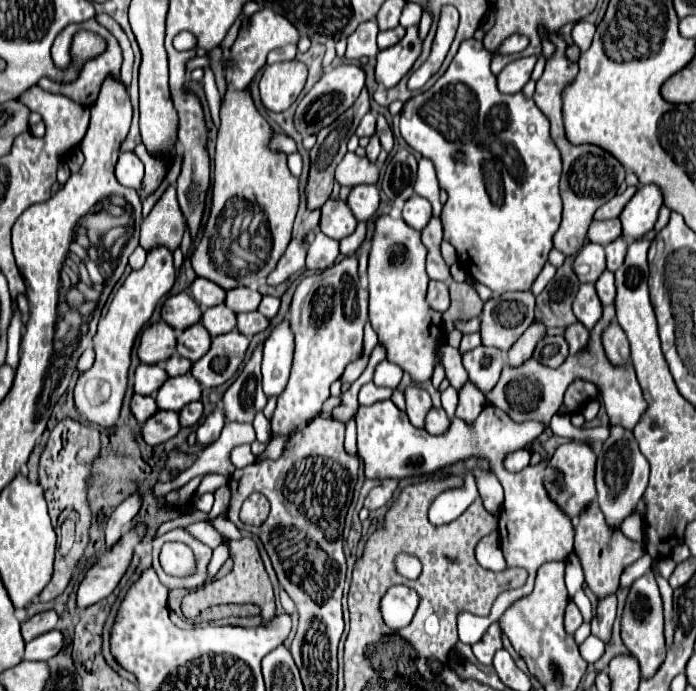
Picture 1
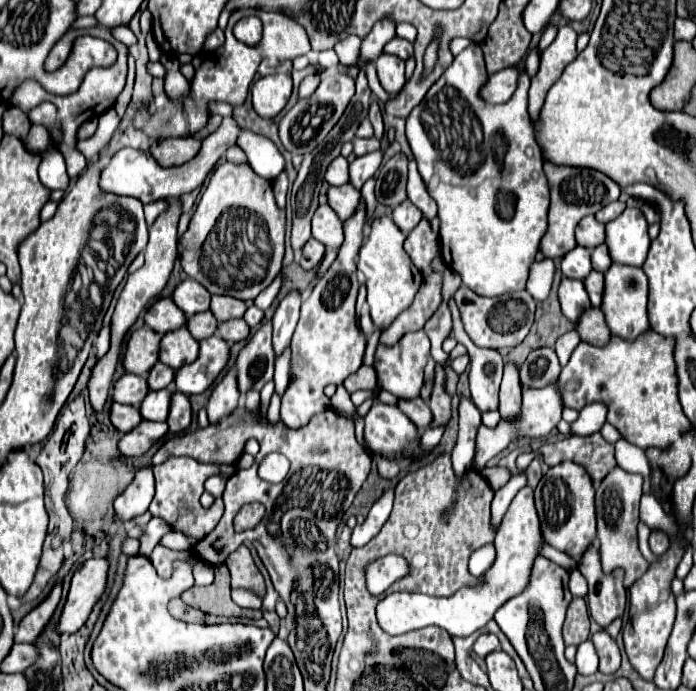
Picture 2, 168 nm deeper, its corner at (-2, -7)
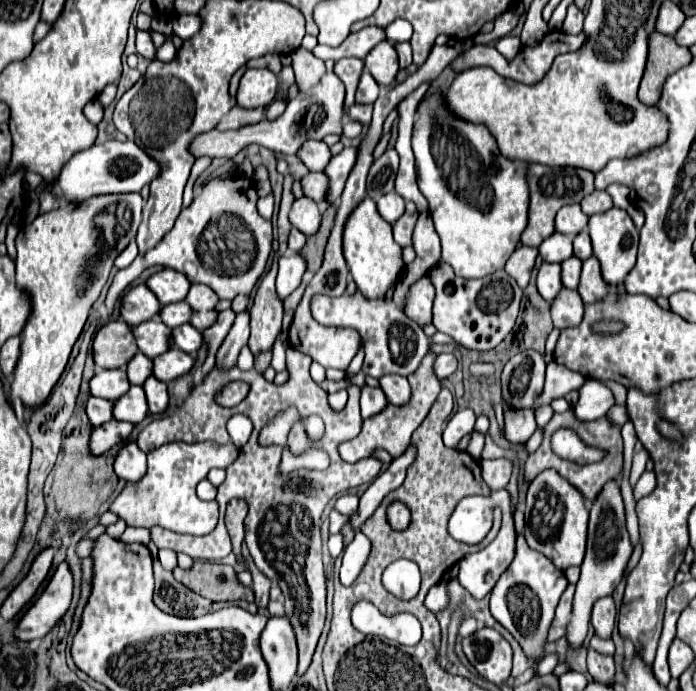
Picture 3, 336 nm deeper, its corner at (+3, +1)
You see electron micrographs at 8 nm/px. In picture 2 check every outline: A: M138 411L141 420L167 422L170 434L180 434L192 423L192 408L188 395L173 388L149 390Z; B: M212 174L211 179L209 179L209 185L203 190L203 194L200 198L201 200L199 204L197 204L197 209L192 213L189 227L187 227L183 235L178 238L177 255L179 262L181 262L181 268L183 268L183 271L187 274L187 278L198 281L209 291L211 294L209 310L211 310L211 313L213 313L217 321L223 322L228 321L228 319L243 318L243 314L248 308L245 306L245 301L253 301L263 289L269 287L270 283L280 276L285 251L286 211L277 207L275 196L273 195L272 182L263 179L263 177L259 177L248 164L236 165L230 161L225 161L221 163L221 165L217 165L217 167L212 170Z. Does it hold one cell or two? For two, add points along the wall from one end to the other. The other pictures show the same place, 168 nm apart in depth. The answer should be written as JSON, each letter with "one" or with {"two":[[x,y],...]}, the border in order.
{"A":{"two":[[175,391],[170,398],[166,421]]},"B":{"two":[[211,294],[233,296],[244,302]]}}

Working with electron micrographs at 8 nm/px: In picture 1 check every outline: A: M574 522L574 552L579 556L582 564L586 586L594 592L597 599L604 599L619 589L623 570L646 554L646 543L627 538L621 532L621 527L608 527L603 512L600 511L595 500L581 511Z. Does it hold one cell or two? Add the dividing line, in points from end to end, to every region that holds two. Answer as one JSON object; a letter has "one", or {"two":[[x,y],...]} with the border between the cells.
{"A":"one"}

